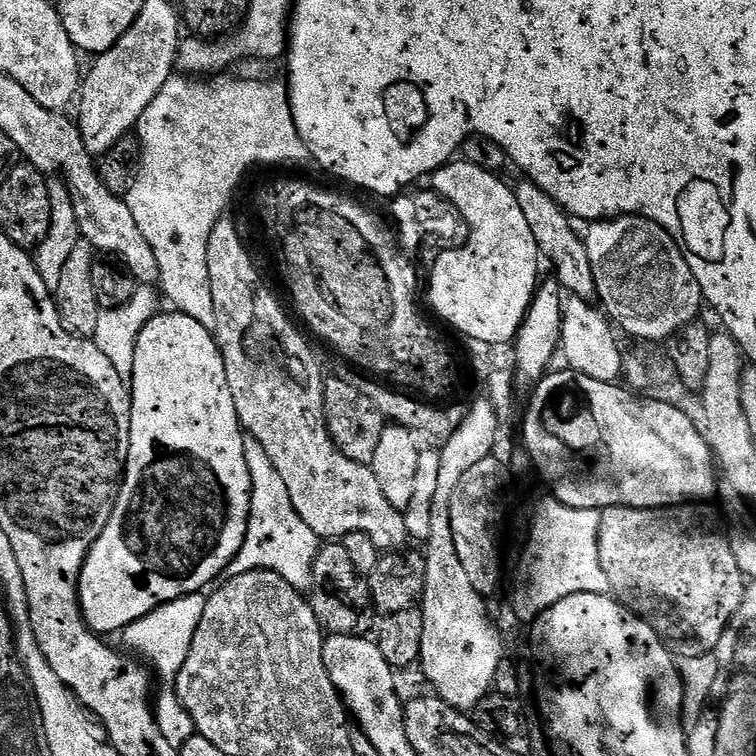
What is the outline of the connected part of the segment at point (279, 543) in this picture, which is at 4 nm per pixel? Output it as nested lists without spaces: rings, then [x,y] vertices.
[[[263,450],[257,451],[257,456],[256,453],[249,455],[248,465],[252,475],[252,509],[248,515],[248,533],[234,561],[235,571],[237,573],[253,570],[277,572],[295,588],[307,589],[307,584],[311,585],[314,580],[312,567],[316,561],[316,554],[322,547],[321,537],[316,536],[314,530],[310,526],[306,526],[306,522],[302,522],[302,518],[292,505],[290,494],[286,490],[286,482],[282,482],[282,474],[278,474],[278,470],[274,470],[270,458]]]

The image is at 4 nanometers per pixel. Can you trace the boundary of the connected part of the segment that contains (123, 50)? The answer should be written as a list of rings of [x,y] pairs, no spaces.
[[[146,6],[140,12],[140,17],[132,23],[132,29],[109,52],[101,52],[95,57],[96,65],[89,76],[87,73],[82,84],[78,115],[86,150],[93,157],[103,157],[104,153],[127,137],[124,135],[131,128],[133,131],[139,125],[146,106],[154,102],[154,98],[174,74],[182,33],[181,25],[171,24],[167,16],[168,12],[164,8],[152,9],[152,6]]]

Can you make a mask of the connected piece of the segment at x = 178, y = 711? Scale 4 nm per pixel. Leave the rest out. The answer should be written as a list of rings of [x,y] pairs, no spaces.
[[[201,592],[175,599],[174,602],[163,604],[151,611],[150,614],[143,616],[142,619],[129,624],[122,632],[125,642],[133,648],[131,651],[137,657],[143,658],[154,670],[156,668],[165,683],[166,691],[159,696],[158,702],[155,701],[154,711],[163,737],[166,738],[166,742],[170,743],[170,746],[174,746],[177,750],[183,748],[185,742],[192,735],[195,735],[196,731],[189,712],[181,706],[173,694],[175,691],[175,676],[181,672],[181,668],[185,665],[186,658],[189,656],[194,634],[201,624],[206,600],[207,595]]]

